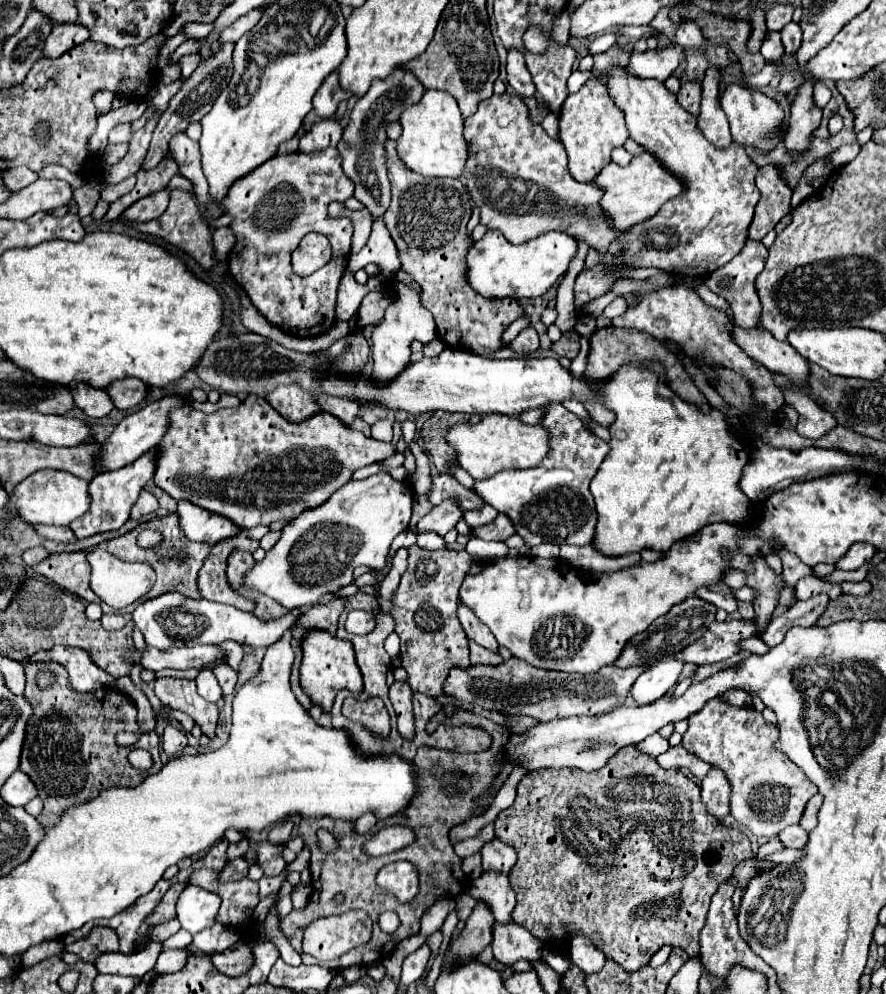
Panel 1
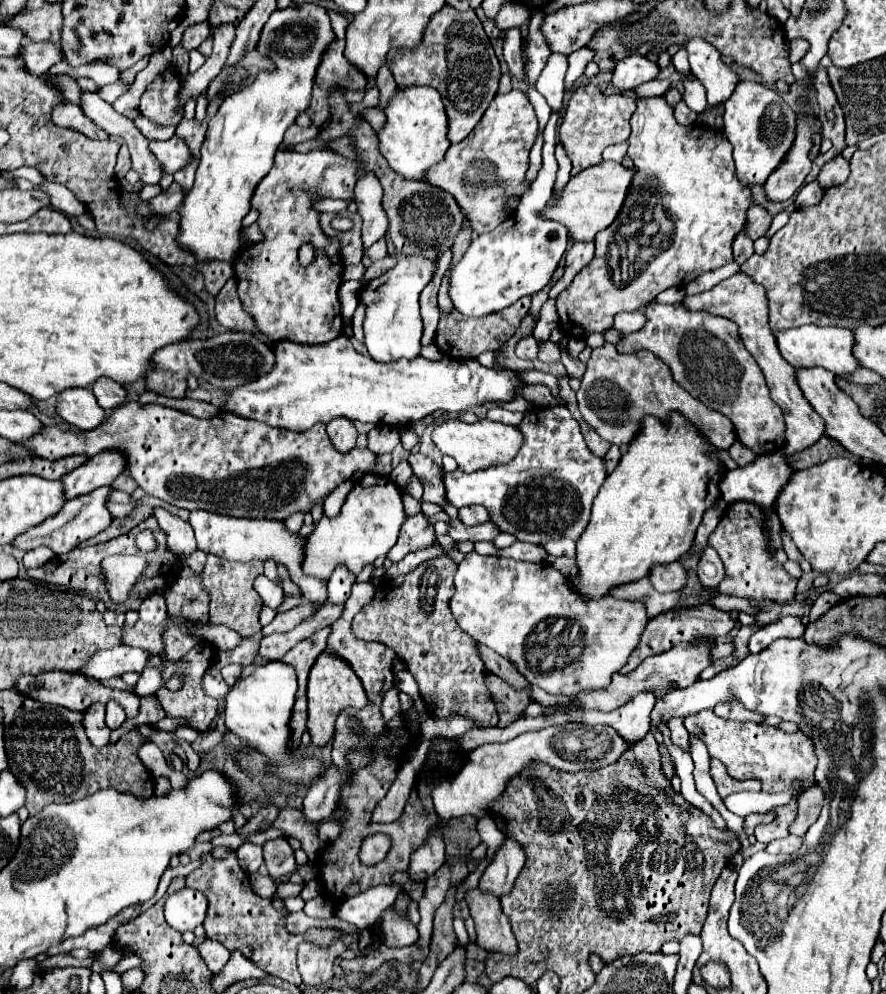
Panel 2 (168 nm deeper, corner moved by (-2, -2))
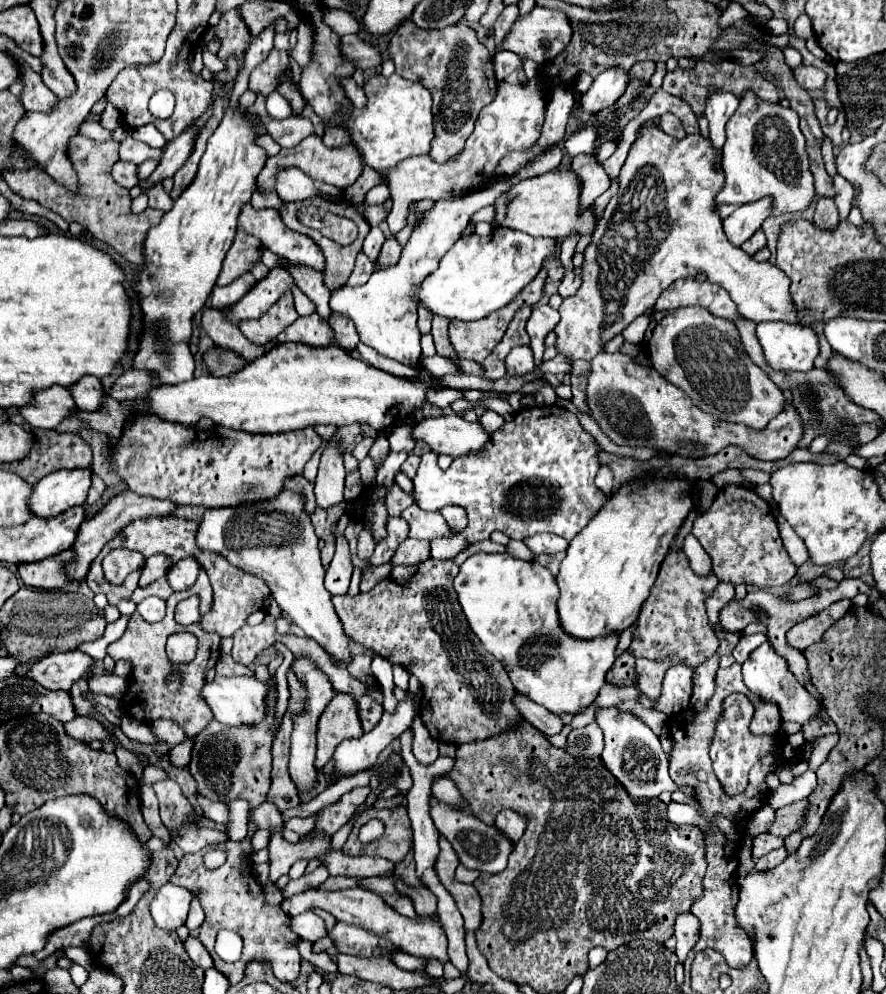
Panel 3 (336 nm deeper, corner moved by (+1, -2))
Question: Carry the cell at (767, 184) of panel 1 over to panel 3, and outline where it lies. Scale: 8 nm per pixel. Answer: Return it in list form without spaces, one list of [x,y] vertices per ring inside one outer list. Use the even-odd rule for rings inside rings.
[[[758,230],[744,246],[742,246],[742,250],[746,252],[746,254],[750,254],[750,256],[754,256],[758,250],[762,250],[766,246],[766,236],[764,236],[764,232],[762,230]]]

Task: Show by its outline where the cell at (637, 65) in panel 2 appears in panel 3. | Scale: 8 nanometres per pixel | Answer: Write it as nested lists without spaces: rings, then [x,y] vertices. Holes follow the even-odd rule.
[[[610,68],[600,76],[596,76],[590,90],[580,100],[580,108],[574,114],[576,122],[586,124],[600,110],[610,108],[624,94],[626,84],[628,84],[628,72],[622,68]]]

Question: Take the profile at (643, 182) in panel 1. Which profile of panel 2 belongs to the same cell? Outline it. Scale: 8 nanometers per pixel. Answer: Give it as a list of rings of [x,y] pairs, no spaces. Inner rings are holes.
[[[601,162],[595,168],[587,168],[579,176],[573,176],[567,182],[557,202],[555,198],[549,200],[547,208],[543,210],[543,216],[565,224],[575,240],[593,242],[603,228],[615,222],[615,216],[619,214],[619,208],[623,208],[623,200],[627,198],[633,176],[635,176],[635,168],[625,168],[623,164],[617,162]]]

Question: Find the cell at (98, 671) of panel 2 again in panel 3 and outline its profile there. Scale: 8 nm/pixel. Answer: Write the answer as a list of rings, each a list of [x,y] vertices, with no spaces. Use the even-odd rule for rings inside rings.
[[[60,652],[36,662],[24,678],[38,682],[48,690],[70,690],[70,686],[86,678],[92,668],[92,658],[82,652]]]

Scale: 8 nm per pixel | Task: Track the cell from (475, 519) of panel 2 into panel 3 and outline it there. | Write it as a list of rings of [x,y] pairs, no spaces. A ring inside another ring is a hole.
[[[444,506],[444,508],[440,508],[440,514],[444,516],[444,520],[446,520],[448,528],[452,528],[452,532],[462,532],[464,526],[468,524],[466,512],[460,506]]]

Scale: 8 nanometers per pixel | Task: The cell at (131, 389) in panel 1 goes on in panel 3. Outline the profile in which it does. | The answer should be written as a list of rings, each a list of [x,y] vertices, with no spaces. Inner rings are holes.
[[[96,376],[80,378],[76,384],[72,384],[70,392],[76,398],[76,406],[80,410],[86,410],[86,412],[98,410],[100,402],[102,402],[102,396],[104,396],[102,384],[100,384],[100,380]]]

